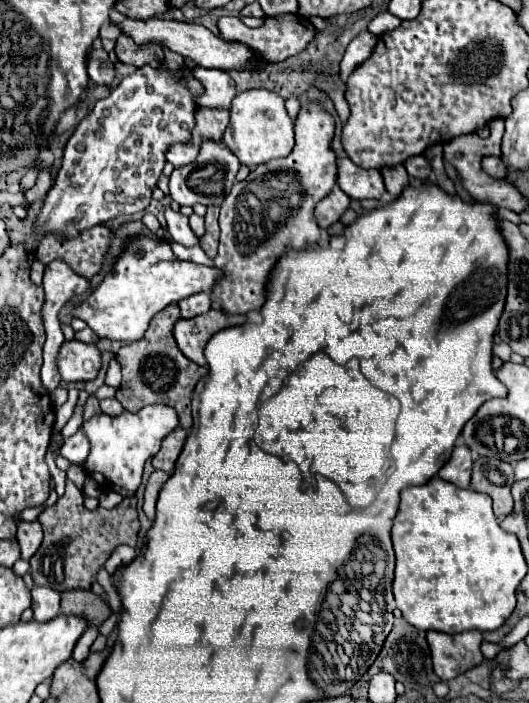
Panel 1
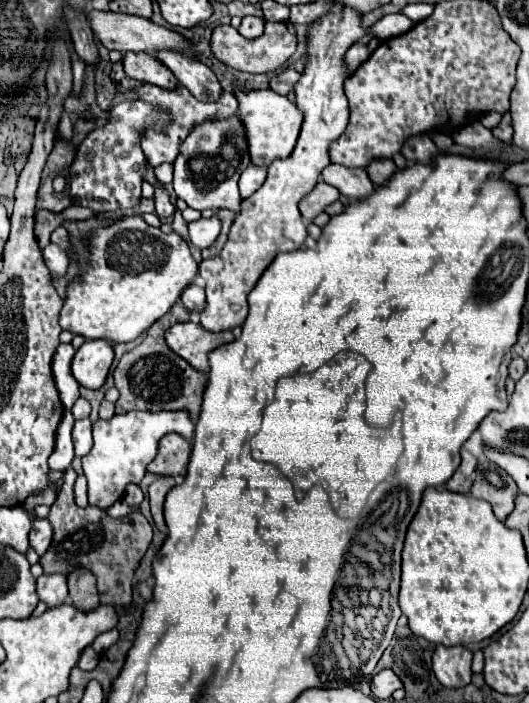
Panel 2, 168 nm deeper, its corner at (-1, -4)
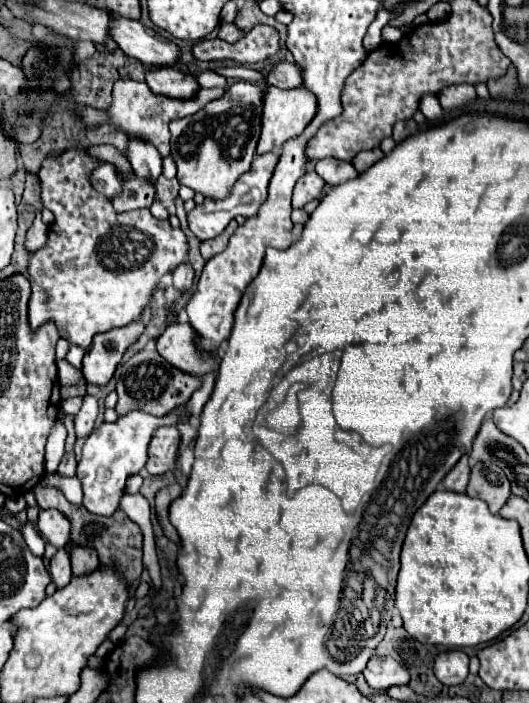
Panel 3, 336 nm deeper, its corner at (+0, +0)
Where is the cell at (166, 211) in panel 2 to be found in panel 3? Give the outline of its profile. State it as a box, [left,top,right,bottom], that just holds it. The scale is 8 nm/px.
[127,136,161,180]

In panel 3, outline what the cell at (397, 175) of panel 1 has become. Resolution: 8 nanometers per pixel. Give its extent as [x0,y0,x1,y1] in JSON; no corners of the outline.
[351,148,383,172]

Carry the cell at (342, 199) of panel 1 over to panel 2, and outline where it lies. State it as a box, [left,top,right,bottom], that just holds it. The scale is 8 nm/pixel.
[300,180,340,224]

